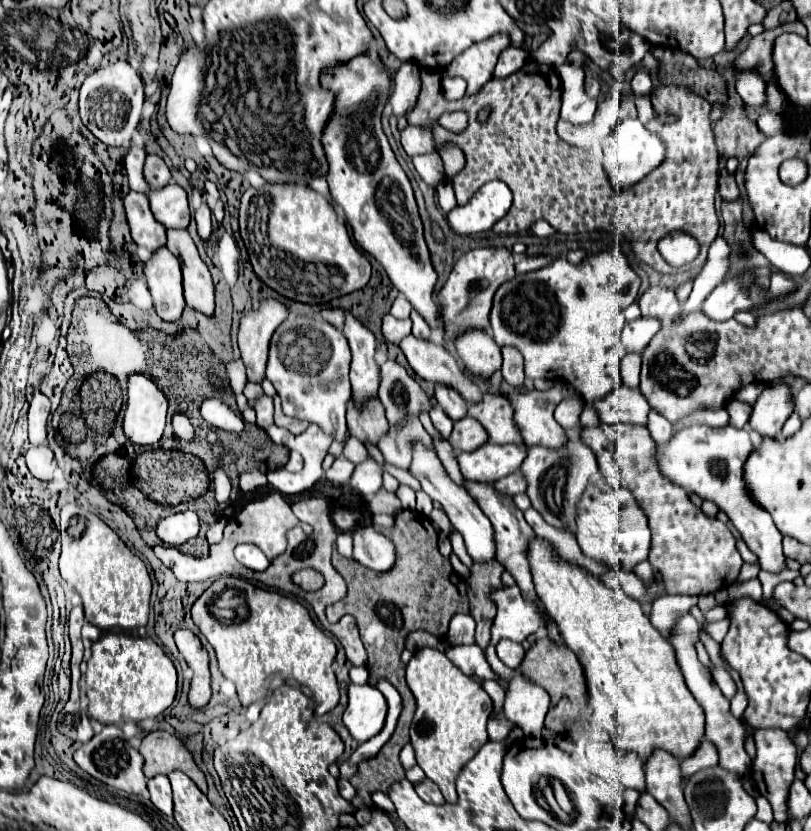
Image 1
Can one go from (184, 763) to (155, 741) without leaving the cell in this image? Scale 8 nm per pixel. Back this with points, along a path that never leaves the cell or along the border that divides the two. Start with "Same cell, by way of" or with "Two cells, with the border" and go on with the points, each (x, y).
Same cell, by way of (171, 755)

